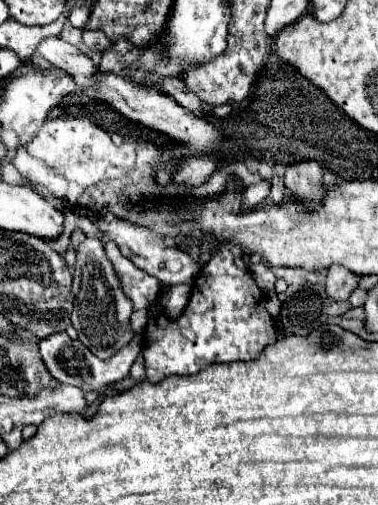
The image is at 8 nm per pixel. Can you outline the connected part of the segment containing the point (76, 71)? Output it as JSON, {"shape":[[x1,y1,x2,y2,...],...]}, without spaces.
{"shape":[[47,38,39,44,37,54,41,58,45,58,51,66,63,68,65,72,69,72,73,78,77,78,75,82,81,88,93,88,95,82,95,72,97,66,93,64,93,60,83,54,77,46,61,40,61,38]]}

